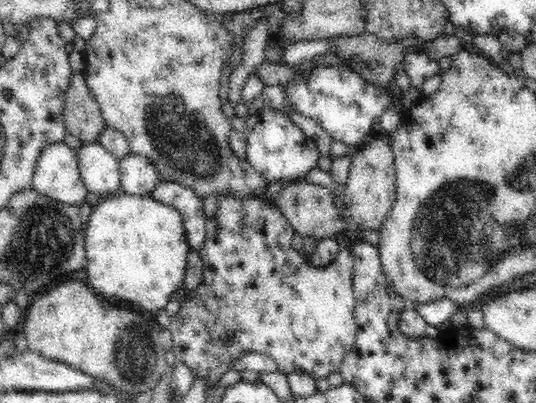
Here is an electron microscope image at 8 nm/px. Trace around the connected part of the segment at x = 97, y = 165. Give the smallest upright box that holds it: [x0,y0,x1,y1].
[76,141,121,197]

